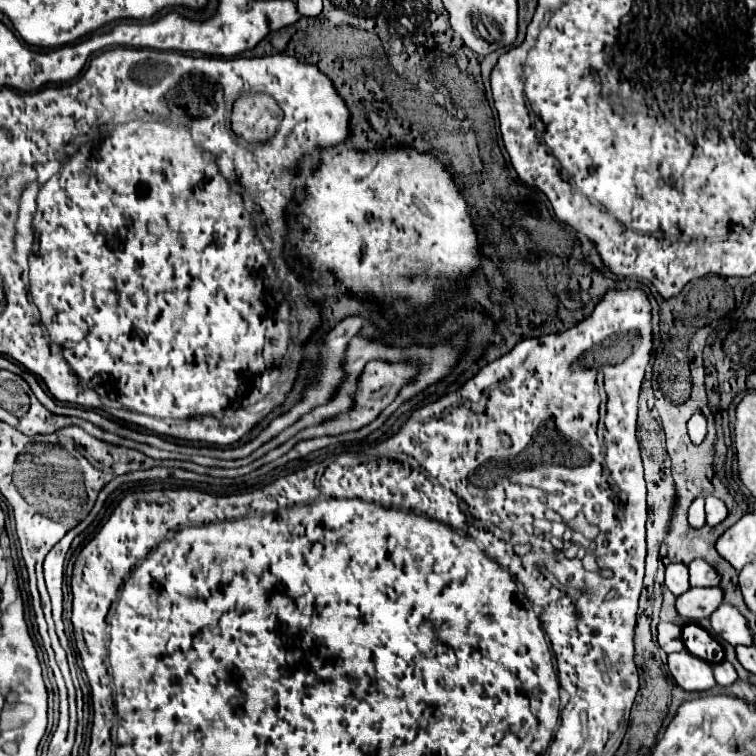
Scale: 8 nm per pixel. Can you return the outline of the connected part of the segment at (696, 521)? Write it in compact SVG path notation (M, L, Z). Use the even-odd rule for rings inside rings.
M697 497L689 507L689 525L699 529L705 525L705 497Z

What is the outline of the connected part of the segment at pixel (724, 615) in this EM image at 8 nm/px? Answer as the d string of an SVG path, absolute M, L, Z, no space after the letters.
M723 603L709 619L711 619L713 631L719 633L733 647L753 645L753 633L747 625L747 619L733 605Z

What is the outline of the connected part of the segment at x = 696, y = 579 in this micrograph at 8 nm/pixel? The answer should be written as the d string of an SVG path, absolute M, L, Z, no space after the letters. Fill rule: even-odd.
M695 559L689 565L689 575L691 575L691 587L713 587L719 585L721 581L721 575L703 559Z

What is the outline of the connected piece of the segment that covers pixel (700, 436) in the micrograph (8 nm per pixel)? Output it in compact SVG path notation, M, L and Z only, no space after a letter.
M695 413L695 415L689 419L687 427L689 427L689 437L691 437L691 441L693 441L695 445L699 445L699 443L705 439L705 435L707 435L707 417L701 415L701 413Z

